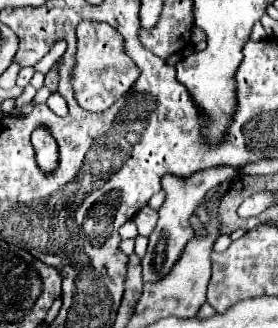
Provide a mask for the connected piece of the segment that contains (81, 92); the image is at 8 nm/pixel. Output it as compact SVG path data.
M84 21L82 25L76 27L76 35L78 35L78 51L76 51L76 63L70 71L76 101L82 109L104 111L132 87L140 71L136 69L136 63L130 61L130 57L124 57L124 39L108 23L104 25Z

